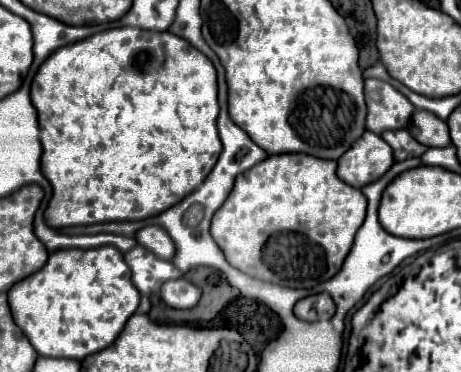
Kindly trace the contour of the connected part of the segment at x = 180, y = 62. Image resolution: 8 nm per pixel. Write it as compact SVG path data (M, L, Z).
M114 27L72 43L72 47L60 47L40 65L30 85L44 149L40 169L54 191L44 221L50 227L138 221L184 199L206 179L222 151L216 129L216 95L212 61L170 31Z

